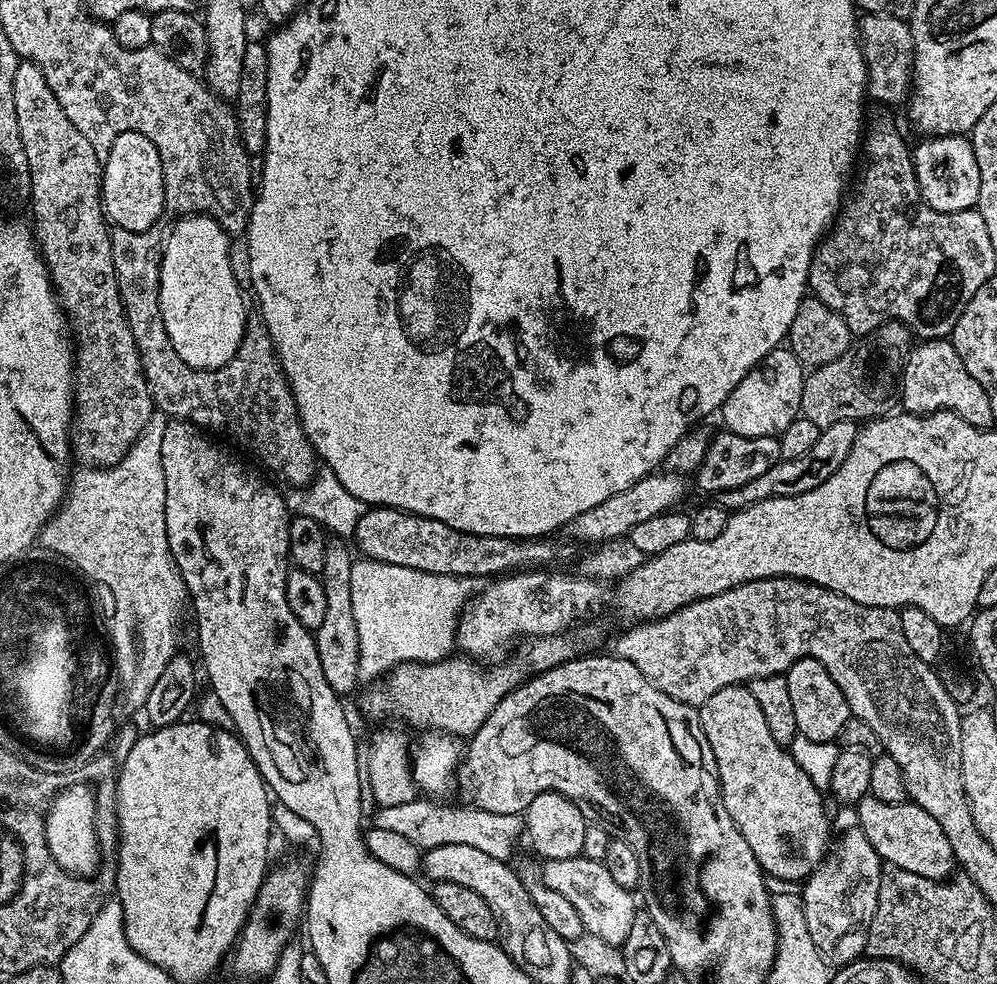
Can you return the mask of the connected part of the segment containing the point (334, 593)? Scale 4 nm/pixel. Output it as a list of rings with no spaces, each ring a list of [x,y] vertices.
[[[329,537],[325,561],[319,575],[326,593],[326,611],[322,626],[314,630],[315,646],[326,676],[332,689],[339,696],[347,696],[356,686],[360,673],[358,672],[358,628],[354,621],[353,603],[351,601],[351,569],[354,556],[351,547],[345,545],[343,537]]]

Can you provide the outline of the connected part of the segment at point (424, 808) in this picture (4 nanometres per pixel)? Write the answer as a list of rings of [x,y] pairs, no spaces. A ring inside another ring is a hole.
[[[417,798],[410,802],[404,802],[397,806],[379,807],[371,827],[378,830],[395,831],[402,838],[421,848],[421,851],[434,849],[442,845],[466,845],[473,846],[476,850],[485,851],[492,858],[507,861],[508,845],[514,843],[519,834],[523,833],[523,821],[520,816],[490,814],[471,806],[460,806],[464,808],[450,808],[440,806],[437,801],[428,798]]]

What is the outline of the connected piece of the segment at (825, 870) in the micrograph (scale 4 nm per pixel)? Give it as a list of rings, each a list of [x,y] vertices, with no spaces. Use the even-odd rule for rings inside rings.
[[[851,826],[836,842],[831,854],[803,883],[800,897],[810,938],[831,965],[852,963],[866,949],[870,922],[878,906],[878,890],[884,873],[880,855],[858,826]]]

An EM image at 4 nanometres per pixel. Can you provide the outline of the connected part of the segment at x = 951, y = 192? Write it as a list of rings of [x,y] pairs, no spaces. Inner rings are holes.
[[[933,136],[921,141],[920,145],[915,145],[912,153],[920,199],[927,200],[931,208],[939,212],[961,212],[967,208],[976,208],[980,175],[971,139],[964,136]]]

